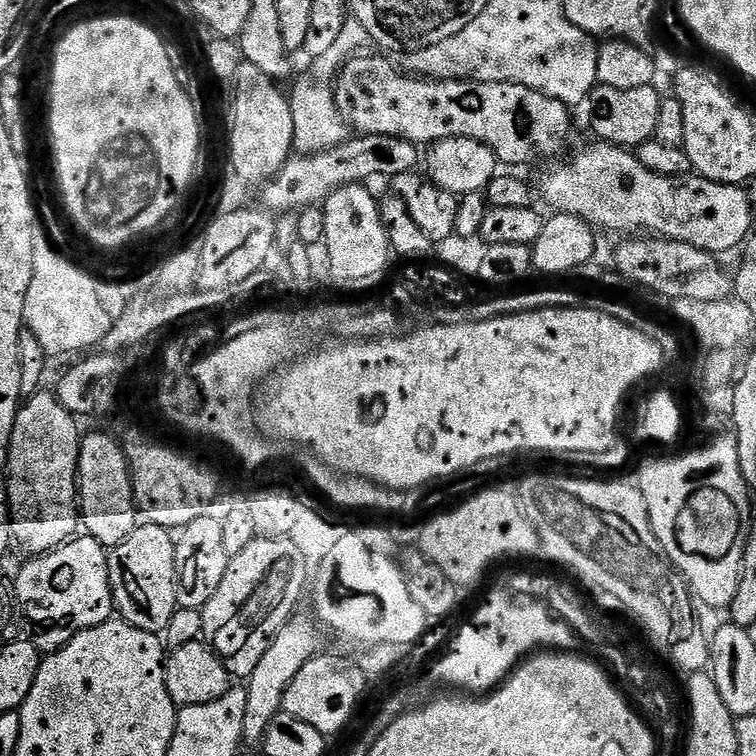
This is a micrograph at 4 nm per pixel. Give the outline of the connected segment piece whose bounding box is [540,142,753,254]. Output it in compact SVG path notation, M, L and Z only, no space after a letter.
M591 143L581 152L574 153L565 164L552 164L541 174L540 192L552 210L574 214L597 230L605 228L608 232L621 232L619 235L624 238L651 234L657 238L686 242L713 254L739 249L753 231L752 204L741 185L719 184L695 174L659 176L638 162L635 151L619 148L616 144Z

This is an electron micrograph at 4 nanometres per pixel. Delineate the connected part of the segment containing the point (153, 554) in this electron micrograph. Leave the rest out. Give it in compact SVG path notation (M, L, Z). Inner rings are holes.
M141 523L119 546L111 549L108 558L112 603L119 619L157 634L174 618L176 603L176 537L157 524Z

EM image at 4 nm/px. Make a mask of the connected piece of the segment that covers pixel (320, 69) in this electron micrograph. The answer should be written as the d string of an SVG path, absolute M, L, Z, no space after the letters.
M348 18L342 27L342 32L335 39L335 43L328 47L318 57L310 60L310 74L304 72L296 80L292 92L290 88L290 99L292 101L292 113L294 114L294 128L296 138L292 143L293 149L300 154L311 154L313 152L324 152L328 148L338 146L344 140L349 139L350 129L345 124L342 114L336 105L336 93L334 81L340 75L340 69L344 63L357 55L363 44L369 43L368 31L362 22L354 18Z

